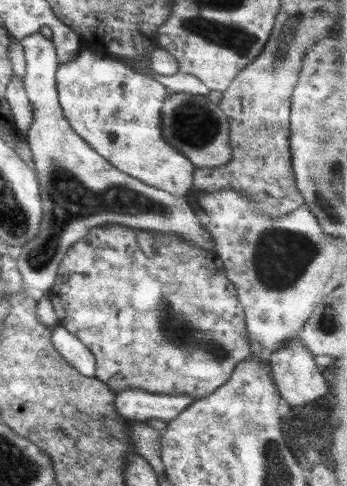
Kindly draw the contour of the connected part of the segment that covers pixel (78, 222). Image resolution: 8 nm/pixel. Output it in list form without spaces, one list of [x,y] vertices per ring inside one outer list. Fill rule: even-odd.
[[[36,32],[23,38],[21,46],[26,60],[22,83],[35,119],[25,136],[32,150],[28,166],[37,174],[43,209],[39,234],[31,244],[23,246],[25,250],[21,248],[17,258],[23,282],[49,292],[67,249],[81,241],[95,226],[110,223],[177,236],[200,249],[216,253],[213,238],[202,227],[185,196],[159,190],[116,170],[71,129],[58,100],[56,70],[59,62],[53,39]]]

